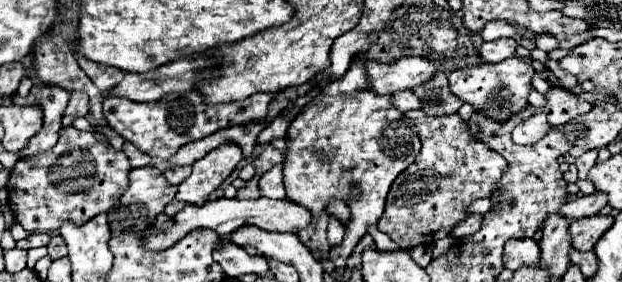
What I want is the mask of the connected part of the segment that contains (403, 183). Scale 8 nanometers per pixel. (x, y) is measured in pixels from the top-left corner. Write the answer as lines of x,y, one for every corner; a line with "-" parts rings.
411,110
405,116
413,118
423,146
417,162
393,182
385,214
377,228
403,250
411,250
415,246
431,246
433,238
439,240
447,236
453,226
467,216
467,206
473,200
489,198
501,174
507,170
507,162
483,142
477,142
457,114
431,118
423,110

